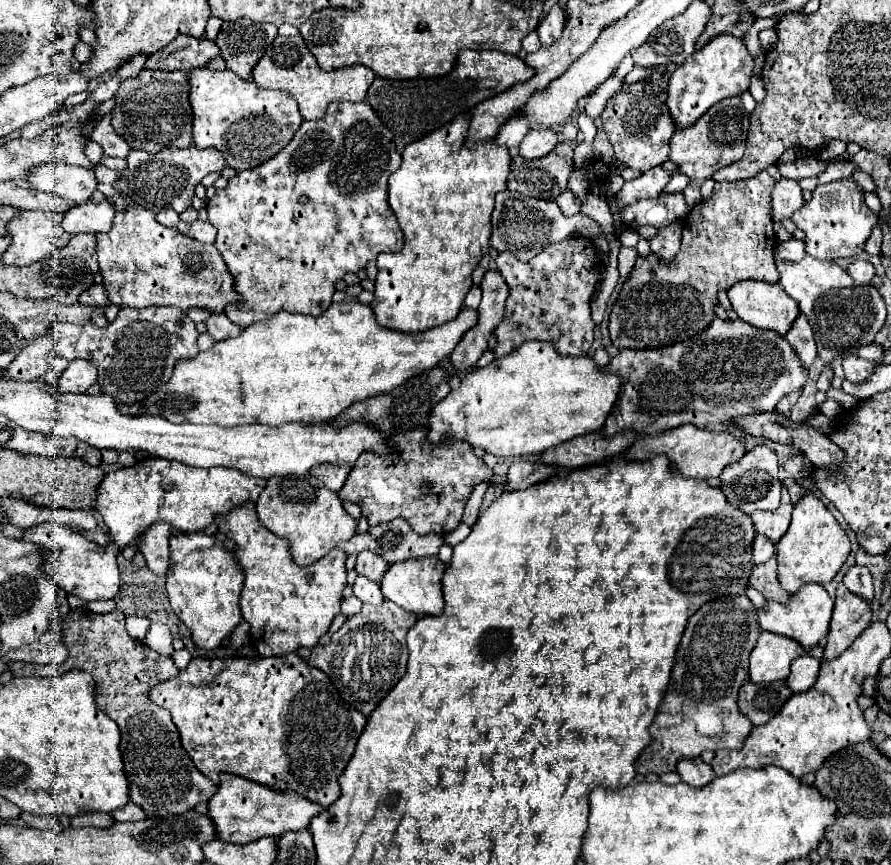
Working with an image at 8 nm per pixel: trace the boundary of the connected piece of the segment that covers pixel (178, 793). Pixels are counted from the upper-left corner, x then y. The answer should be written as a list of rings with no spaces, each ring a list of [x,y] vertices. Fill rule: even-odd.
[[[86,608],[72,610],[62,618],[62,634],[70,652],[66,662],[48,666],[12,662],[10,672],[14,676],[58,676],[78,668],[92,674],[96,684],[96,704],[118,724],[122,734],[120,752],[124,758],[130,802],[140,806],[146,818],[182,814],[192,810],[198,802],[210,800],[218,786],[206,778],[184,752],[170,712],[152,704],[148,696],[148,690],[154,684],[178,674],[174,660],[154,652],[144,642],[130,638],[124,628],[124,614],[118,608],[108,614],[94,614]]]

